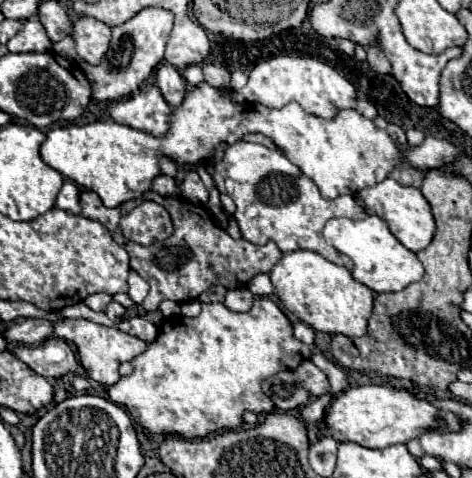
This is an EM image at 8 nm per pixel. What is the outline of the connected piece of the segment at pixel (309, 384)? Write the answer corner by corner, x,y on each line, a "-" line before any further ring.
304,360
296,370
294,370
296,378
302,382
302,386
312,394
312,396
322,396
330,390
330,382
328,376
312,362
312,360

